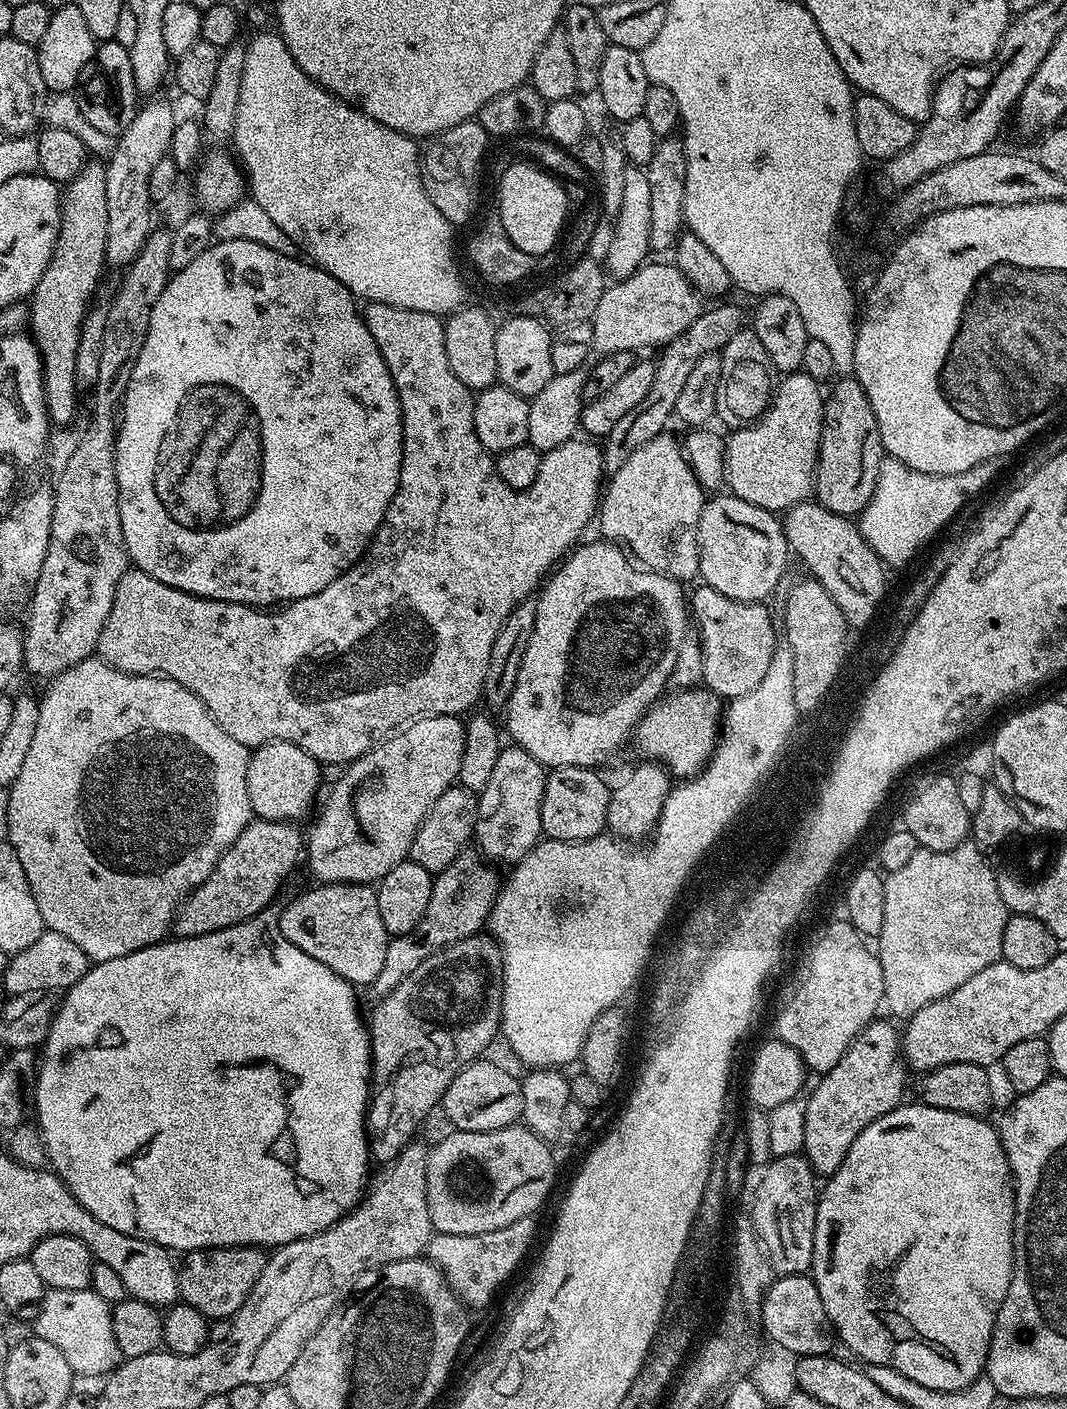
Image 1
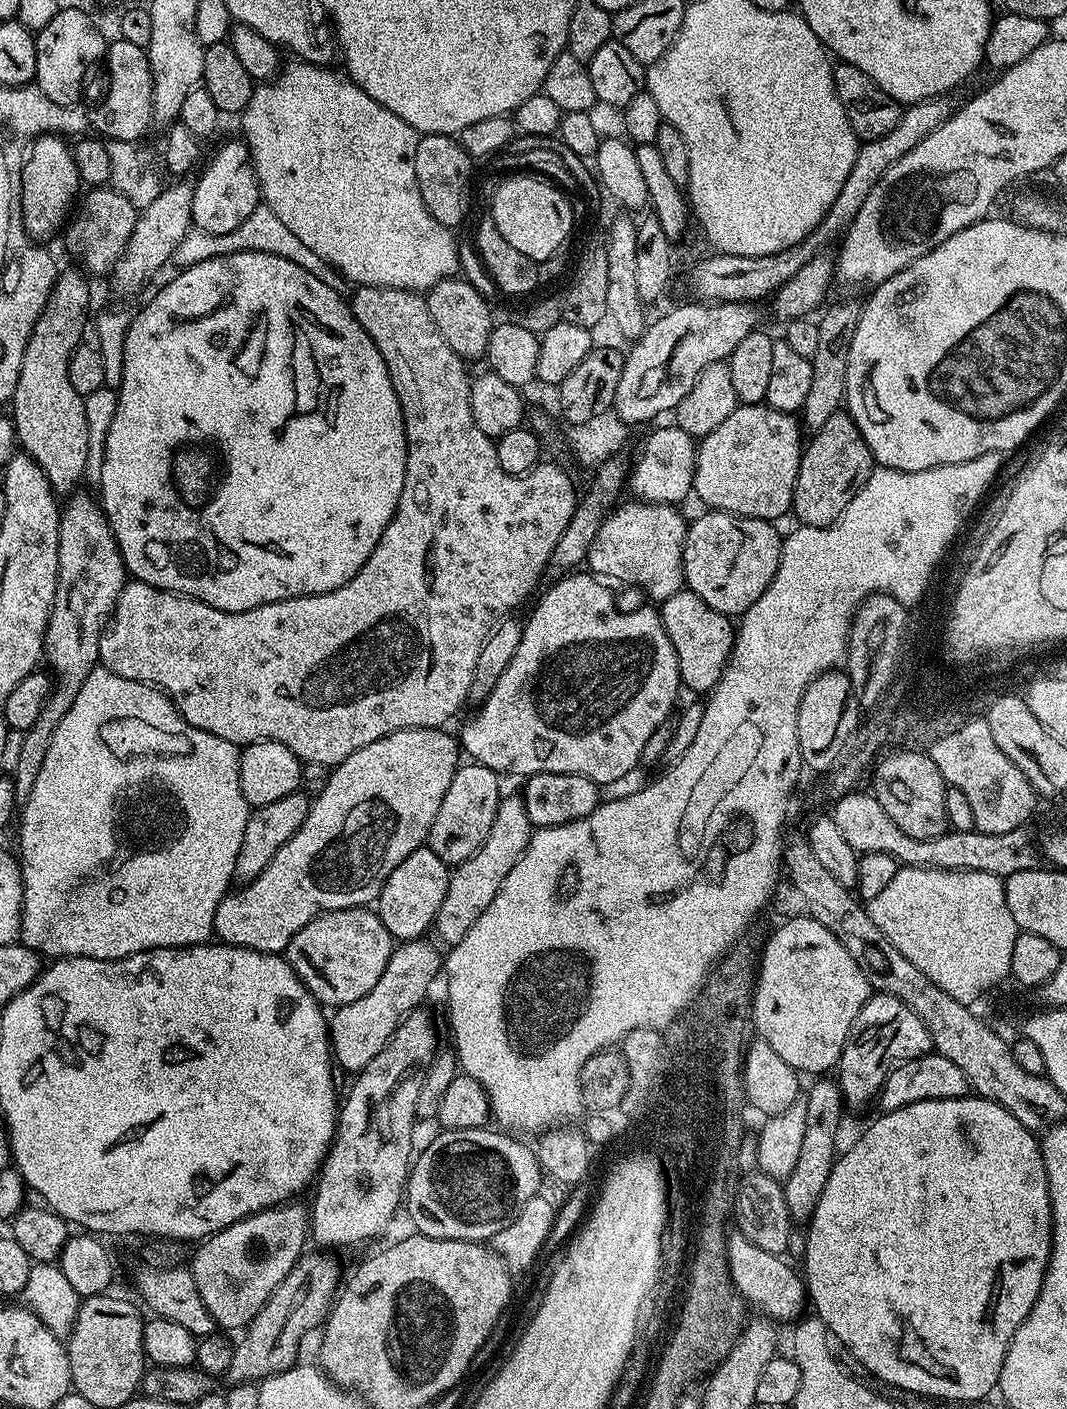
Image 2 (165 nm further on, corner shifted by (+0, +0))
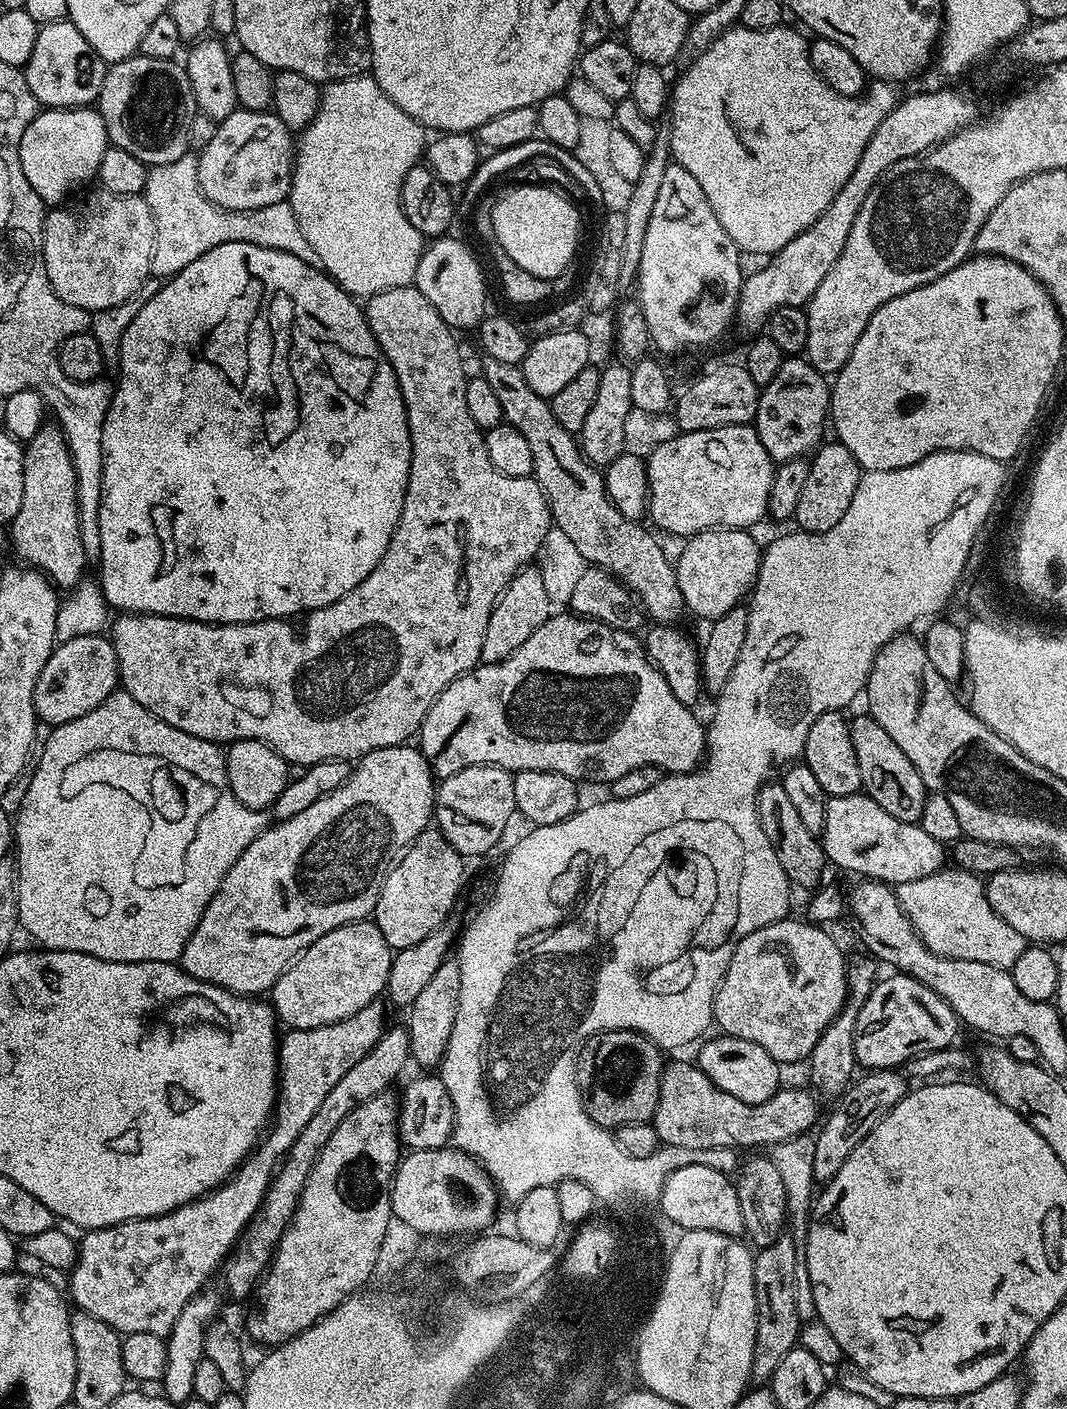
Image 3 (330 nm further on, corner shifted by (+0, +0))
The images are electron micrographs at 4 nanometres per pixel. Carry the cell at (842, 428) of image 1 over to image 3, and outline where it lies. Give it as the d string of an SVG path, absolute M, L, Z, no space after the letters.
M839 442L821 443L810 456L810 474L806 474L806 486L802 486L802 494L798 498L798 506L794 517L797 529L806 532L825 532L838 522L842 522L842 514L846 514L846 506L854 499L854 490L858 490L858 482L862 475L860 463Z

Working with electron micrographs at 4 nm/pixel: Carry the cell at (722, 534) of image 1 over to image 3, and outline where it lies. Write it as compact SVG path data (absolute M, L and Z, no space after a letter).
M711 528L699 532L697 536L687 537L685 544L688 545L681 550L680 557L675 557L674 567L678 578L678 590L682 590L684 606L689 613L701 616L704 622L711 622L726 614L726 610L737 607L751 593L760 569L762 555L761 545L756 545L752 534L751 531L742 528Z

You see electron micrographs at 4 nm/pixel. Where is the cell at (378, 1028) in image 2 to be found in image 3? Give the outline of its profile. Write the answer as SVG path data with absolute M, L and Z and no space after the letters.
M383 1003L367 1004L358 1014L346 1018L342 1022L334 1022L330 1026L317 1028L294 1028L284 1033L278 1040L280 1070L278 1073L278 1095L276 1107L271 1121L259 1144L244 1163L232 1173L228 1183L221 1184L212 1192L200 1196L196 1200L175 1208L154 1218L145 1220L127 1220L113 1228L97 1228L83 1233L79 1237L76 1250L76 1264L70 1270L70 1300L79 1311L90 1314L94 1318L102 1318L106 1326L116 1332L130 1334L158 1334L167 1338L172 1333L174 1322L178 1322L178 1314L205 1287L204 1284L212 1275L217 1275L226 1257L235 1249L242 1233L251 1224L260 1203L268 1192L272 1177L278 1171L278 1165L287 1156L290 1146L294 1146L298 1134L302 1134L306 1122L314 1118L314 1110L322 1106L326 1094L334 1090L334 1085L347 1074L357 1062L362 1062L366 1054L380 1040L386 1031L384 1024Z

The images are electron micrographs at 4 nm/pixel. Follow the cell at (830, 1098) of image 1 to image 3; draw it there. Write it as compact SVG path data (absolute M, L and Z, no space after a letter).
M888 974L885 978L877 979L872 986L870 998L858 1010L858 1018L854 1026L854 1054L856 1063L864 1070L879 1070L882 1068L895 1069L907 1065L909 1060L921 1056L923 1052L933 1052L943 1048L953 1047L957 1043L956 1031L962 1028L962 1021L956 1017L956 1011L934 990L918 982L913 976L903 974Z

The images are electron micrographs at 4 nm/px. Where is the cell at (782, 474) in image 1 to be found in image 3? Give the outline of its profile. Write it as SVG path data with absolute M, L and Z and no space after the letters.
M752 424L680 432L646 456L647 515L672 536L697 536L711 528L751 529L768 516L774 462Z

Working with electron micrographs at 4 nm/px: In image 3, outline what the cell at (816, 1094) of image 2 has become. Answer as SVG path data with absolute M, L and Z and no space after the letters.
M863 955L856 956L853 960L851 957L847 961L848 997L844 1000L844 1008L836 1015L834 1022L830 1022L830 1026L826 1026L822 1038L818 1038L812 1055L806 1061L809 1080L807 1083L814 1089L815 1095L820 1098L823 1096L832 1096L831 1098L843 1096L844 1091L847 1090L848 1085L852 1083L858 1072L856 1055L854 1054L854 1026L858 1018L858 1010L862 1010L866 998L870 998L872 986L878 979L877 961L871 955Z

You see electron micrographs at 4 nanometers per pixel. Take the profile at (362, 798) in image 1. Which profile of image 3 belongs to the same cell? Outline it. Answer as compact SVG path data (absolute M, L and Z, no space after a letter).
M399 744L389 748L379 748L359 757L341 788L335 788L330 794L318 798L318 802L314 802L314 806L302 810L302 814L294 814L294 818L273 823L265 828L259 836L256 836L254 842L250 842L250 846L246 846L242 858L238 858L238 862L234 862L234 866L230 866L226 878L222 878L222 886L218 886L214 898L210 898L210 906L206 906L194 934L190 934L190 942L186 942L178 961L180 967L186 974L190 974L202 982L210 982L214 986L225 988L228 992L236 993L237 996L256 998L267 993L276 985L280 975L292 965L293 960L314 942L318 942L318 938L322 938L322 934L330 934L330 930L343 924L353 924L356 920L369 919L375 913L380 887L384 884L384 877L388 875L389 868L396 863L404 849L422 835L433 819L437 787L437 777L419 747Z

